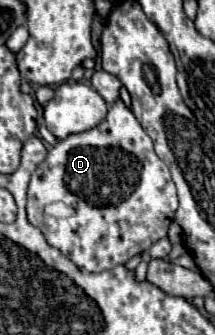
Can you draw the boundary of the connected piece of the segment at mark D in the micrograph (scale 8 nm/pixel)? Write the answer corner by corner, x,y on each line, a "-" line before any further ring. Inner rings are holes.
121,99
109,105
107,117
93,129
69,135
49,151
47,159
31,175
27,189
27,217
41,229
47,243
67,255
79,269
105,271
119,263
127,263
131,257
141,255
157,239
167,237
169,223
177,211
177,191
171,181
169,167
155,155
151,137
143,131
131,109
-
63,203
73,207
75,215
57,217
49,211
51,205

